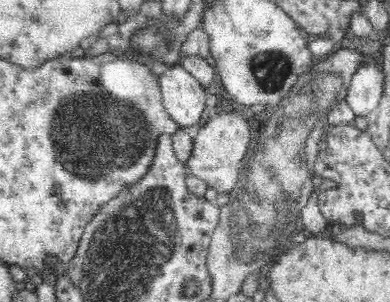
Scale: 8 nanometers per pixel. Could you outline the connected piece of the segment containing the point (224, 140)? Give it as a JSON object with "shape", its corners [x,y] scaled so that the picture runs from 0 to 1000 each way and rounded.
{"shape":[[[559,374],[521,417],[495,430],[497,490],[477,550],[485,573],[510,586],[533,616],[559,636],[587,636],[613,606],[621,579],[623,526],[649,457],[636,394],[610,374]]]}

